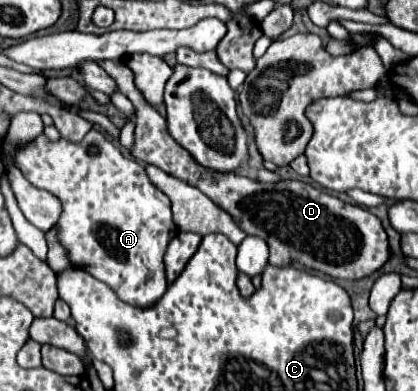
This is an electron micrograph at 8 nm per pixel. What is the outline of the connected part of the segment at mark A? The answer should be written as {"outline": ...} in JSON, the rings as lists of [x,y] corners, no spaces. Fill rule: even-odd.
{"outline":[[[90,130],[86,138],[78,144],[60,138],[58,142],[50,142],[44,134],[30,142],[26,148],[16,154],[18,168],[22,174],[42,190],[56,194],[62,200],[62,216],[58,220],[58,238],[70,254],[74,266],[90,272],[94,278],[106,282],[118,298],[132,306],[152,306],[156,304],[168,284],[164,276],[164,252],[168,242],[178,234],[176,224],[172,222],[170,200],[162,194],[154,184],[150,184],[144,166],[136,164],[130,158],[124,158],[120,150],[98,130]],[[98,146],[98,152],[92,154],[90,148]]]}

